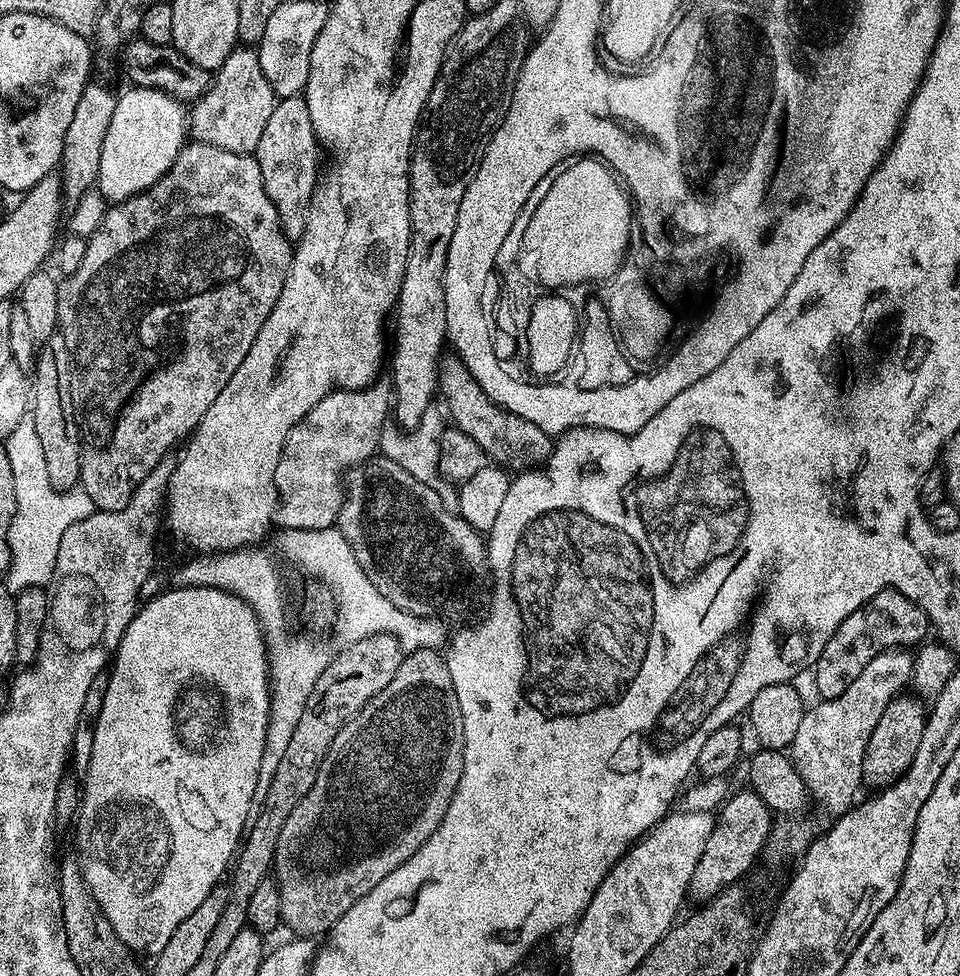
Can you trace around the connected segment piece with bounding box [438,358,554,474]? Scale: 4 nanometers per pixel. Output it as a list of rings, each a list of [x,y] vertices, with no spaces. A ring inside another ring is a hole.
[[[441,359],[438,367],[438,392],[440,396],[444,395],[444,400],[448,403],[446,412],[451,423],[469,435],[493,465],[509,473],[519,474],[547,465],[554,447],[553,437],[538,430],[534,422],[526,422],[526,418],[506,410],[501,404],[494,403],[481,390],[476,379],[464,369],[459,359],[451,359]]]

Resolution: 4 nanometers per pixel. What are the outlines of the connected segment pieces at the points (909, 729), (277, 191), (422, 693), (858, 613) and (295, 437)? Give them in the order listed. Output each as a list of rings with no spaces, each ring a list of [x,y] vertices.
[[[901,694],[893,698],[890,706],[886,706],[882,718],[878,718],[878,726],[874,726],[874,734],[870,734],[870,742],[866,742],[866,754],[862,762],[865,785],[873,784],[873,789],[883,790],[903,776],[910,762],[914,762],[914,754],[918,754],[925,719],[926,704],[921,697]]]
[[[303,95],[277,99],[274,114],[270,114],[270,122],[266,122],[262,138],[258,138],[254,155],[262,170],[262,182],[266,186],[266,194],[270,194],[270,202],[274,202],[274,210],[278,210],[280,225],[293,242],[300,240],[302,230],[306,230],[308,207],[322,176],[320,152],[322,153],[322,145],[314,134],[314,126],[310,122],[310,110]]]
[[[418,648],[415,652],[407,653],[400,661],[400,668],[394,674],[391,682],[378,693],[372,701],[356,715],[351,716],[338,730],[334,742],[330,742],[330,750],[326,758],[320,763],[318,774],[314,778],[314,786],[310,786],[310,794],[290,810],[290,818],[286,818],[286,826],[282,826],[282,834],[278,834],[276,843],[276,859],[274,861],[274,879],[278,886],[278,894],[281,898],[282,914],[280,919],[283,927],[289,928],[289,933],[300,938],[323,937],[358,898],[370,894],[386,874],[398,870],[402,862],[406,862],[438,830],[446,810],[450,806],[450,798],[454,798],[454,790],[458,790],[458,782],[462,778],[462,766],[464,765],[464,731],[462,730],[462,718],[458,698],[452,689],[450,674],[445,657],[435,648]]]
[[[885,588],[874,594],[870,602],[854,610],[854,614],[834,630],[822,654],[814,661],[817,697],[820,700],[838,698],[838,694],[842,694],[842,690],[846,690],[846,686],[866,670],[866,662],[870,662],[870,658],[889,650],[911,649],[927,637],[924,636],[927,632],[930,632],[928,615],[913,600],[906,598],[906,594],[897,592],[895,588]]]
[[[373,382],[367,388],[342,388],[328,393],[318,406],[314,406],[286,434],[282,454],[274,474],[278,507],[275,523],[289,528],[293,533],[298,530],[326,530],[340,519],[344,501],[344,482],[346,473],[357,464],[371,460],[377,455],[380,435],[390,420],[390,388],[387,383]]]

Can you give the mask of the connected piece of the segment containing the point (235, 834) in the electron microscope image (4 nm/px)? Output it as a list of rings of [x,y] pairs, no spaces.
[[[169,587],[167,591],[154,597],[149,604],[141,603],[137,607],[136,615],[126,626],[120,643],[115,645],[110,671],[106,676],[108,685],[104,690],[102,708],[94,730],[94,750],[90,754],[90,766],[82,773],[80,807],[74,817],[75,851],[78,853],[80,869],[84,871],[86,886],[90,886],[102,914],[106,914],[120,941],[131,948],[133,953],[145,952],[148,958],[155,958],[162,946],[170,942],[170,937],[174,930],[178,930],[179,924],[193,910],[198,910],[202,902],[206,902],[206,898],[223,881],[220,879],[223,878],[224,871],[226,876],[237,855],[253,811],[252,795],[256,792],[256,784],[261,783],[260,763],[266,742],[272,693],[268,682],[268,646],[264,643],[264,629],[254,610],[250,610],[242,598],[233,592],[213,588]]]

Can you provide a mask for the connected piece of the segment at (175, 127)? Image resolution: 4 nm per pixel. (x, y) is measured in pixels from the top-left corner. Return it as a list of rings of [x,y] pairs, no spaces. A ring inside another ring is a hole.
[[[128,86],[125,89],[124,93],[121,91],[117,95],[114,118],[110,118],[110,126],[104,135],[100,165],[96,175],[95,187],[108,202],[128,200],[132,196],[137,196],[139,192],[145,192],[162,174],[166,174],[166,170],[170,170],[170,166],[184,149],[186,137],[189,135],[188,112],[181,101],[153,88]]]

